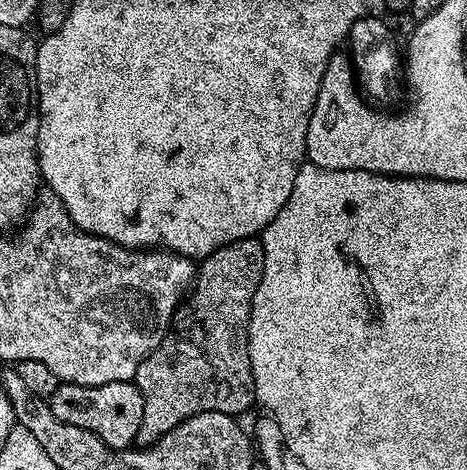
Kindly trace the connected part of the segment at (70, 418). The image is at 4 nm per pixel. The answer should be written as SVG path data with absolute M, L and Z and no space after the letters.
M124 380L107 382L103 386L79 386L61 382L47 403L59 422L91 430L91 434L112 448L128 448L136 441L139 426L143 426L144 401L136 383Z

